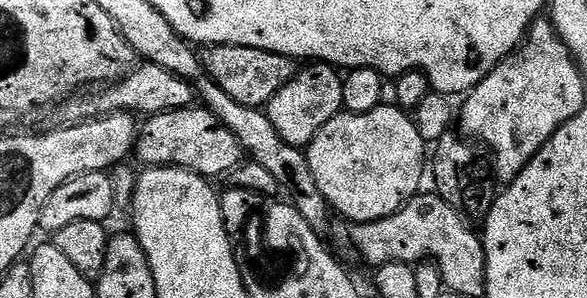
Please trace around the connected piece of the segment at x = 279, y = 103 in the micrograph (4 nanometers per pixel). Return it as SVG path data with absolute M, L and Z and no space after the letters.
M327 64L305 66L308 66L305 70L304 67L297 69L290 84L286 84L286 88L278 91L266 107L270 124L274 124L278 136L282 136L286 144L294 144L301 148L307 148L314 140L314 136L318 136L318 132L322 132L322 128L326 128L326 124L330 124L330 120L334 120L334 116L338 116L344 110L342 100L344 79L341 71Z

